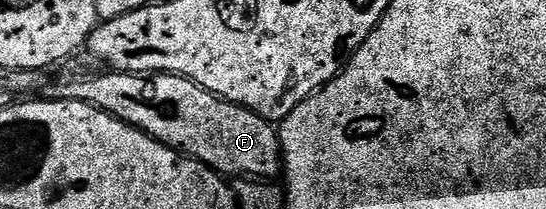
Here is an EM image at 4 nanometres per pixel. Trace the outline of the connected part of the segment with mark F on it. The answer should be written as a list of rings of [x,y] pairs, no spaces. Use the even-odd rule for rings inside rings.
[[[104,71],[104,76],[83,76],[80,80],[67,80],[64,84],[51,84],[45,92],[48,100],[72,100],[85,102],[97,110],[117,117],[121,122],[140,128],[142,132],[183,153],[209,165],[224,177],[243,176],[239,178],[275,178],[280,175],[283,166],[283,147],[279,145],[276,125],[242,108],[240,104],[230,104],[220,96],[214,96],[188,76],[176,76],[174,72],[157,72],[154,74],[136,74],[133,72]]]

